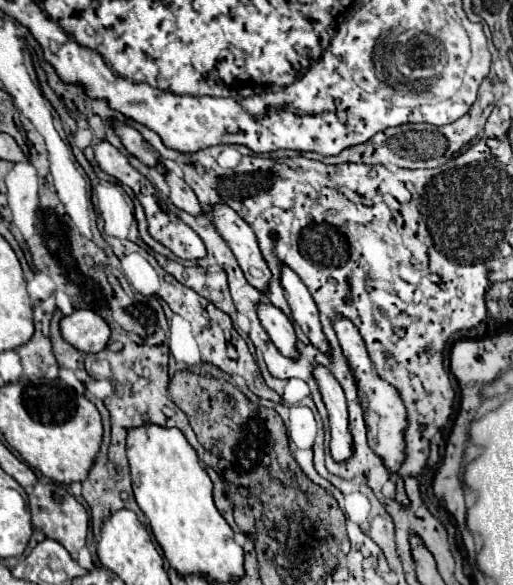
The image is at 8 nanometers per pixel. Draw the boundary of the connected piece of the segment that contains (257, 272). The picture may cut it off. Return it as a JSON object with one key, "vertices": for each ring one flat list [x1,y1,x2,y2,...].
{"vertices":[[229,206,213,208,213,224,233,250,241,270,245,272,247,282,259,292,265,292,271,284,271,270,259,250,259,242,251,226]]}

